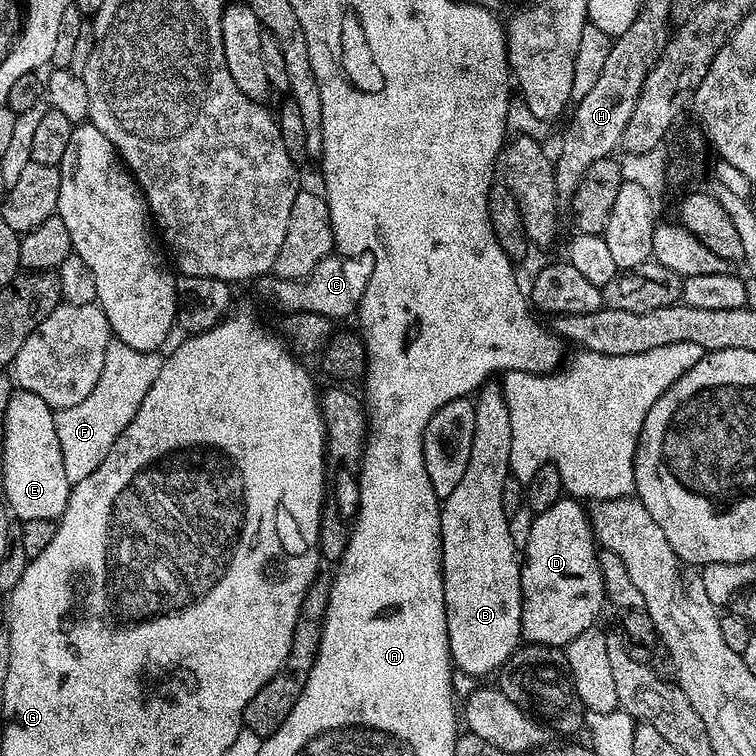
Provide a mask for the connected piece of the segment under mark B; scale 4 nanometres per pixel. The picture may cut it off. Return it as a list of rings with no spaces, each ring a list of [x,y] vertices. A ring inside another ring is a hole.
[[[488,382],[475,393],[474,438],[468,451],[466,466],[461,468],[458,486],[443,497],[440,509],[441,572],[444,574],[446,630],[452,663],[461,672],[482,678],[504,667],[504,663],[521,647],[522,582],[521,553],[510,538],[510,514],[502,506],[502,486],[510,475],[510,410],[506,406],[504,389],[499,383]]]

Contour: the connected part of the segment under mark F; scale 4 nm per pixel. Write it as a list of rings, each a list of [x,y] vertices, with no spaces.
[[[113,339],[106,350],[106,362],[94,390],[90,390],[78,406],[61,408],[55,413],[62,463],[71,485],[82,482],[82,478],[90,478],[90,474],[102,466],[118,434],[122,434],[134,414],[138,414],[138,406],[142,406],[142,398],[146,398],[146,390],[150,390],[154,378],[158,378],[162,363],[158,357],[156,352],[139,352],[121,340]]]

